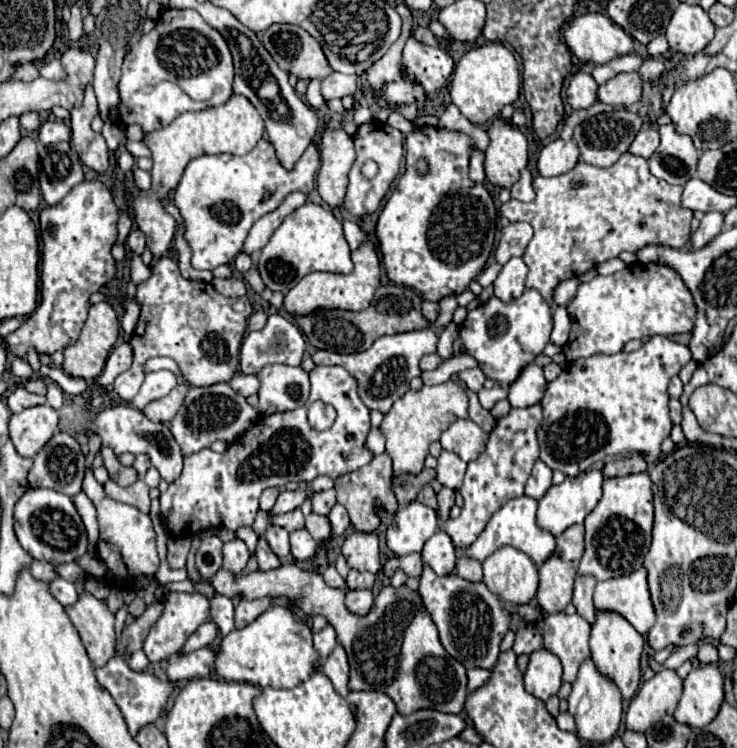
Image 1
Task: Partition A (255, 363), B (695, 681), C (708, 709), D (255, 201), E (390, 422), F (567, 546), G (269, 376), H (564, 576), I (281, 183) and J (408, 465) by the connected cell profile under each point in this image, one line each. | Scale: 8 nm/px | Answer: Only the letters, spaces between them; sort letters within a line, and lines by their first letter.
A
B C
D I
E J
F
G
H

